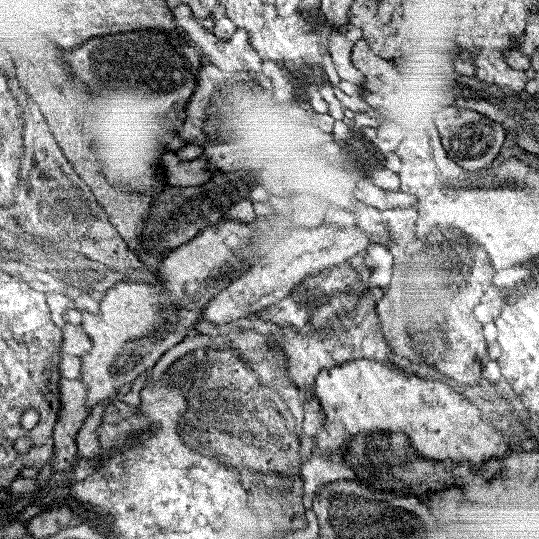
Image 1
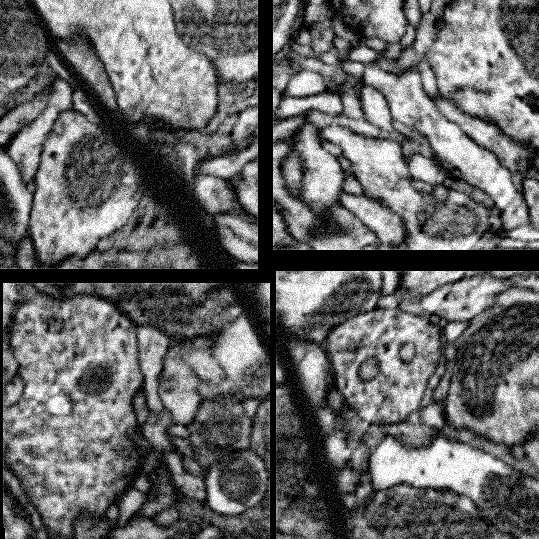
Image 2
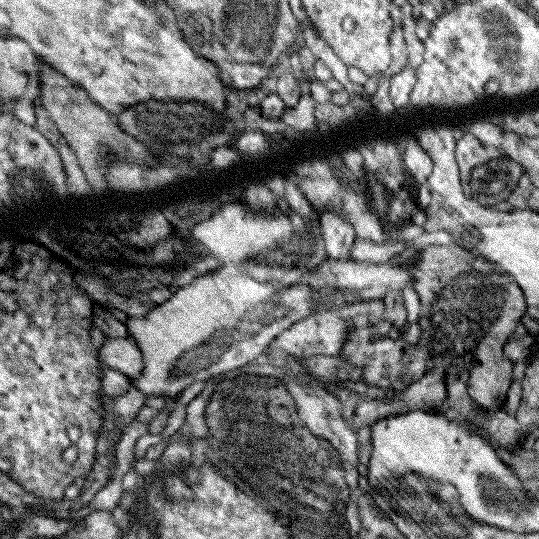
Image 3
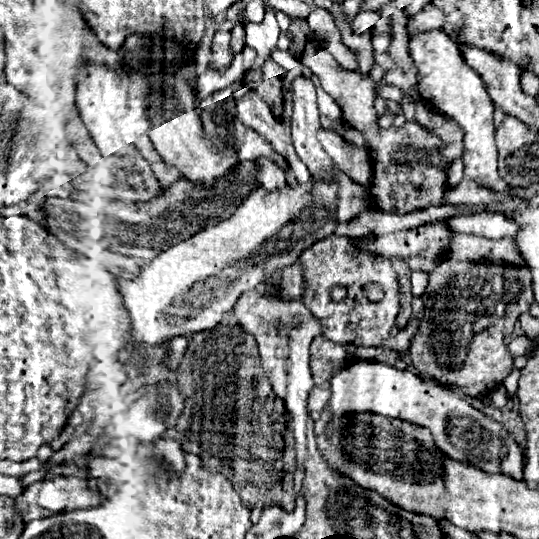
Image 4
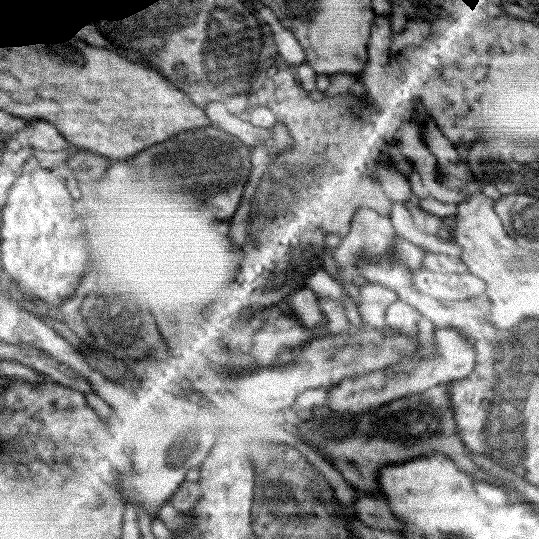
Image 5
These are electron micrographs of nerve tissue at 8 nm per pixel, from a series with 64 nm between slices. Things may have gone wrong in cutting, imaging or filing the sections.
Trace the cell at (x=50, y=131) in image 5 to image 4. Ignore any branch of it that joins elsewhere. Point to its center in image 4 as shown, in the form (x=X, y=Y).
(x=17, y=14)

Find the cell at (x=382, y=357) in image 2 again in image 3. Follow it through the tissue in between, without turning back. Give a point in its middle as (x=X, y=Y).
(x=398, y=364)

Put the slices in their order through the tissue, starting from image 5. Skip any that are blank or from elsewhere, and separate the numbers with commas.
5, 1, 3, 4, 2

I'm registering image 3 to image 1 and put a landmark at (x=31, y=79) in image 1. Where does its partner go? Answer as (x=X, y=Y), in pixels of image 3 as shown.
(x=67, y=135)

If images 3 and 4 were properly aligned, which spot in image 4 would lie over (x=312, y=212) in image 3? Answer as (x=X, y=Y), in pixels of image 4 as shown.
(x=320, y=194)

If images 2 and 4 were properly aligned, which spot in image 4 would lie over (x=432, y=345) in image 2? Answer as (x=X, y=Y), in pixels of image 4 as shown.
(x=401, y=290)

